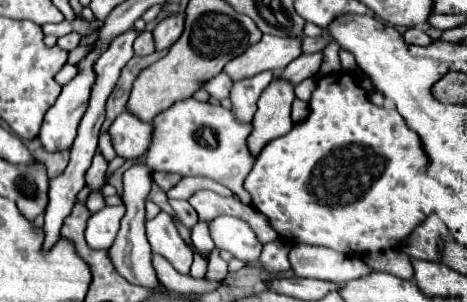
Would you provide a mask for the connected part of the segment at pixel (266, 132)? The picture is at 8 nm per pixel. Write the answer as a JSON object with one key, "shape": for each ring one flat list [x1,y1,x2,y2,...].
{"shape":[[275,77,259,97,259,109,253,117,253,133,249,135,249,149,257,155,265,143,285,135,291,127,291,103,295,99,295,85,283,77]]}

